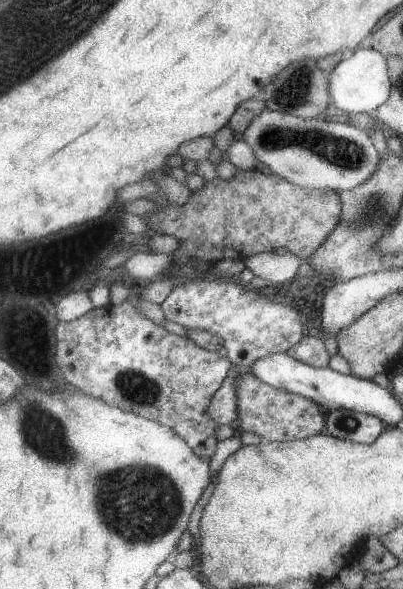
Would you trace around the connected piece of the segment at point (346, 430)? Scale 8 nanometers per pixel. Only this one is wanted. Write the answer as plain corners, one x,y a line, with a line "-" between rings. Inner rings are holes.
338,410
328,414
326,433
345,440
373,444
387,428
381,417
356,410

